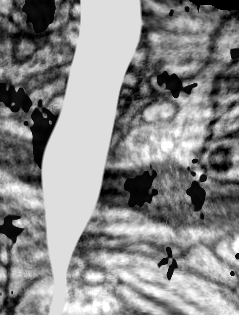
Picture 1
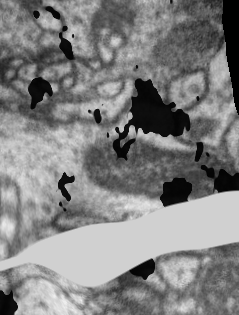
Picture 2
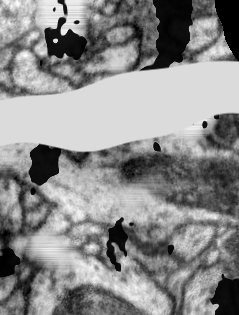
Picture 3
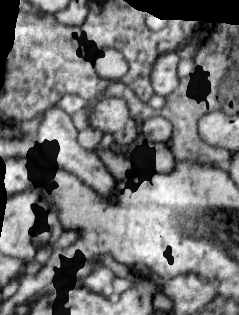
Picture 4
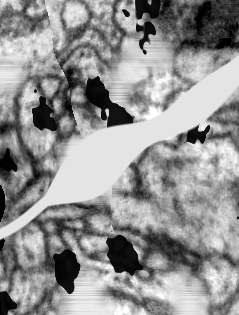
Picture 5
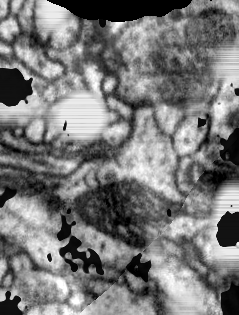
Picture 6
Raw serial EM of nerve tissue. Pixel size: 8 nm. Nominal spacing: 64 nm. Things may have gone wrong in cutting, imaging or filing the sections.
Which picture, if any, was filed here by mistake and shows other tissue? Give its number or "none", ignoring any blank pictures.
none

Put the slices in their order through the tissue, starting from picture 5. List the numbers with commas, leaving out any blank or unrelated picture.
5, 4, 3, 2, 6, 1

